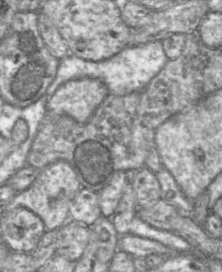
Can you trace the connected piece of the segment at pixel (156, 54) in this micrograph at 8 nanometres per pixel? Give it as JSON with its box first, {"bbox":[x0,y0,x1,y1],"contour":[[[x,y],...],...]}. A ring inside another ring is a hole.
{"bbox":[47,40,168,96],"contour":[[[160,40],[137,46],[126,46],[119,53],[102,61],[90,61],[71,53],[60,60],[55,78],[48,86],[47,96],[52,96],[63,83],[79,78],[96,78],[108,88],[110,94],[124,96],[134,91],[142,91],[168,61]]]}

